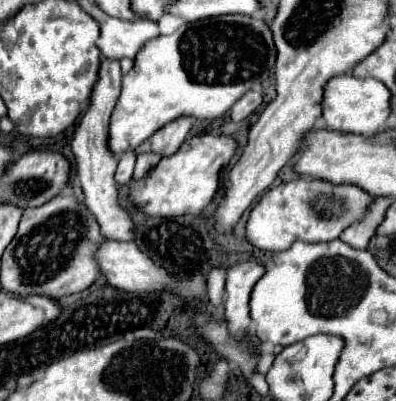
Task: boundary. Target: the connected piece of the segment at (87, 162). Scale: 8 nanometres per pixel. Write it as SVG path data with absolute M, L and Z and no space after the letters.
M118 60L102 62L100 76L98 76L98 82L96 82L92 98L90 98L92 106L88 106L80 126L74 132L72 152L74 152L74 158L76 158L76 172L78 172L84 196L86 196L84 202L90 208L90 212L96 216L102 234L108 240L132 242L136 238L136 224L130 216L130 212L124 210L118 202L118 184L114 180L118 158L114 156L114 152L108 146L108 124L110 124L112 110L114 110L114 106L118 102L118 96L120 96L120 82L122 82L122 74L120 74Z

